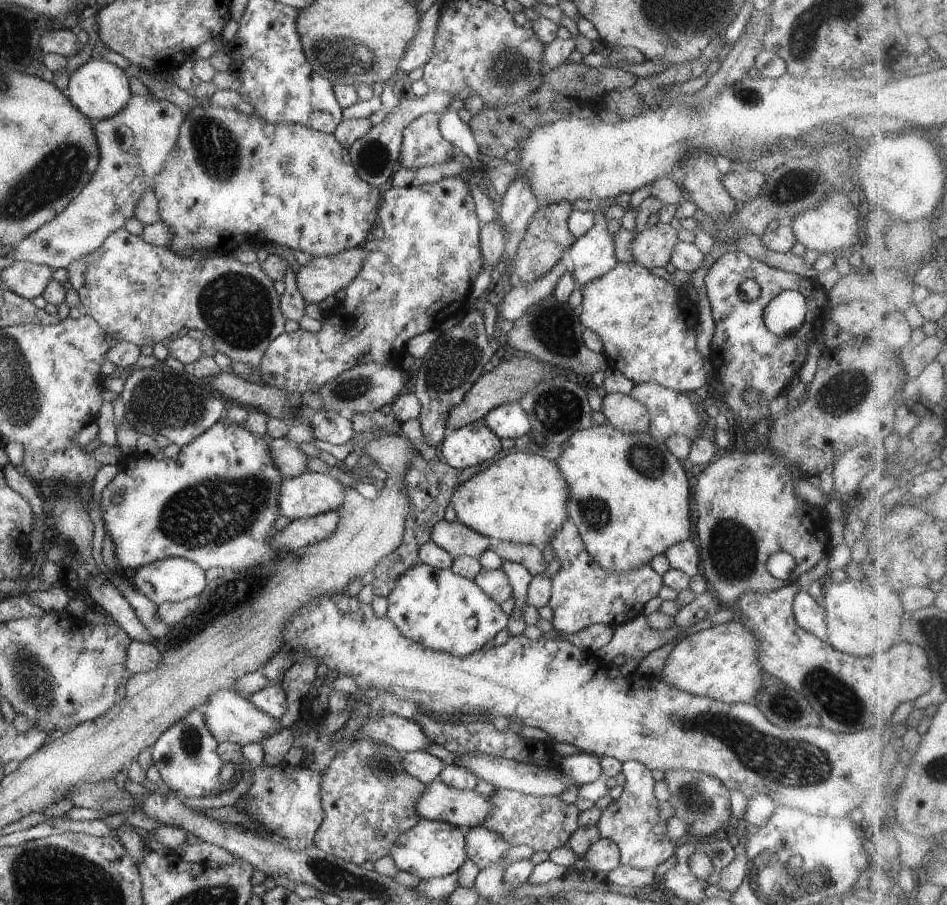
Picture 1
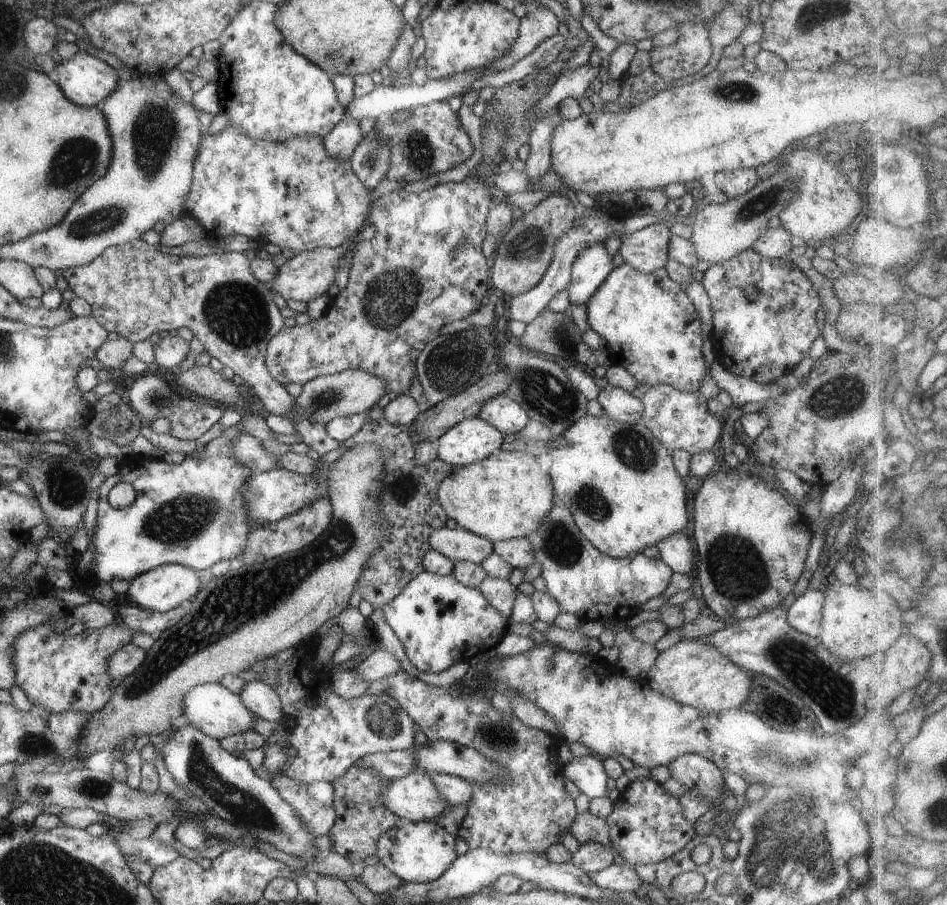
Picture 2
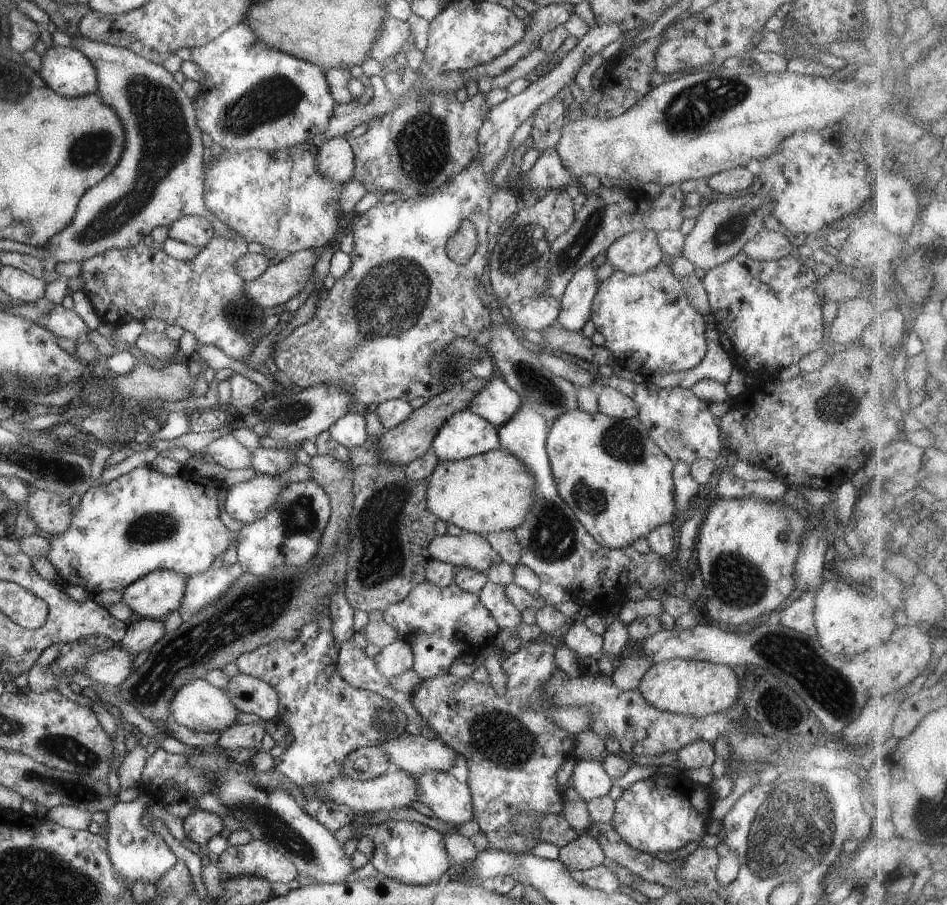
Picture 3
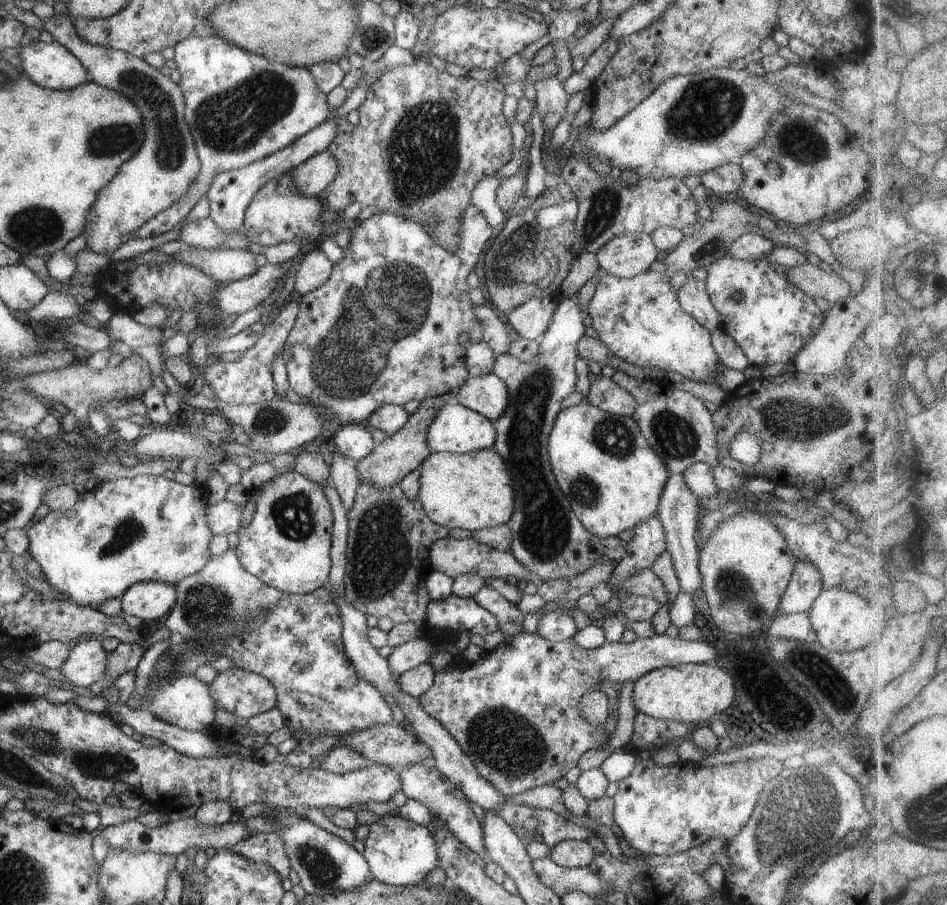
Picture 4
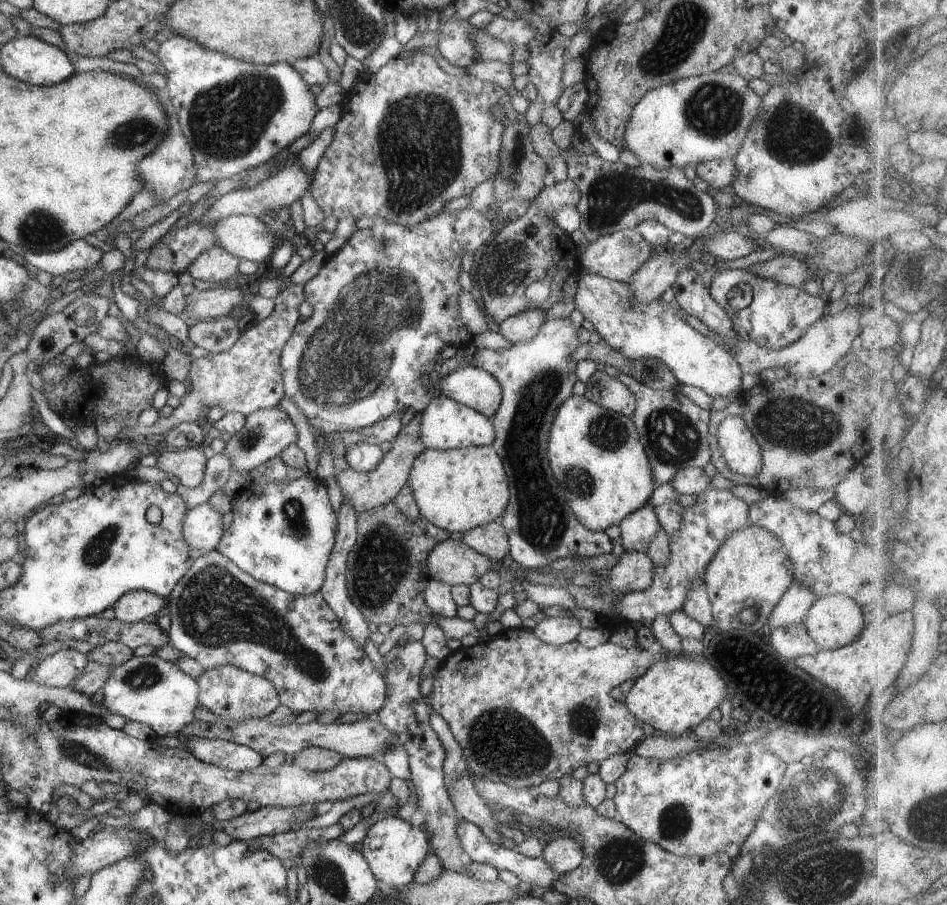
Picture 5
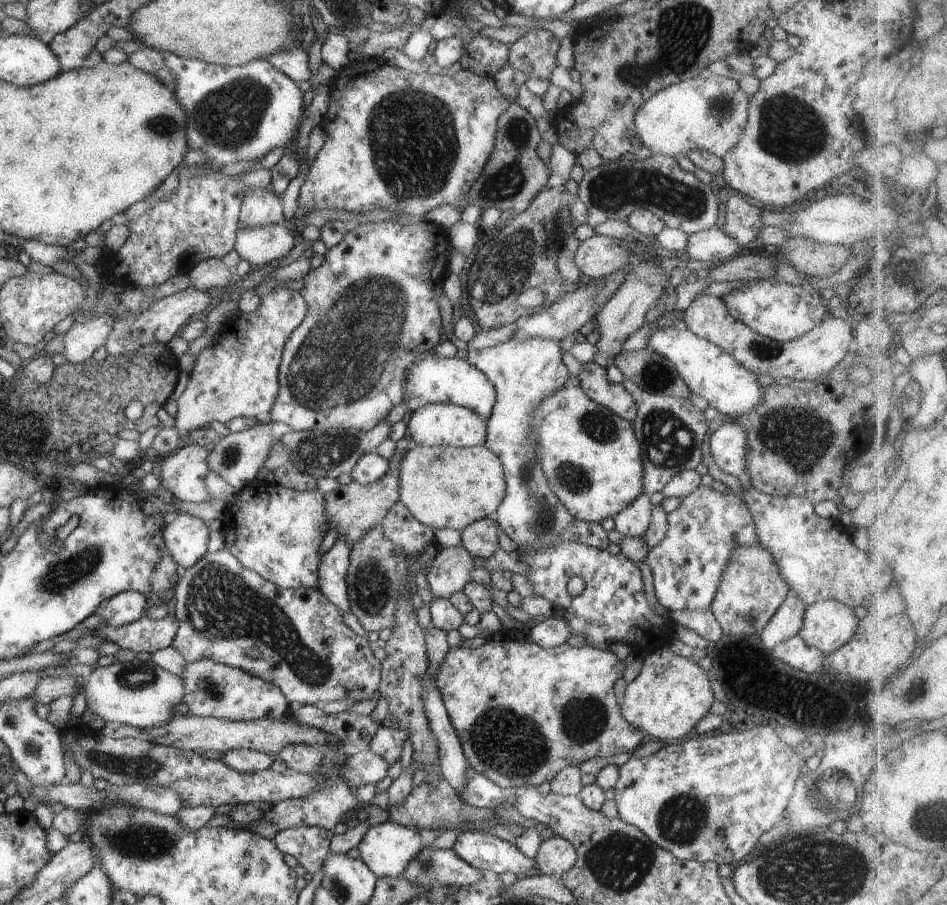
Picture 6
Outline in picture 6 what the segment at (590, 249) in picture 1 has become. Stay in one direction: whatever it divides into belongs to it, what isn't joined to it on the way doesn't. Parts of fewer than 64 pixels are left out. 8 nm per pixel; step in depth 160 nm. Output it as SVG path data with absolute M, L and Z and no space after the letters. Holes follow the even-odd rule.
M534 338L526 342L510 340L494 347L468 348L466 361L478 368L494 386L496 403L486 421L485 446L502 462L506 494L496 510L496 523L518 550L546 548L555 541L572 540L591 548L608 549L608 533L600 524L574 518L550 490L550 484L538 466L534 438L530 438L530 412L552 392L569 384L570 374L562 362L558 340Z

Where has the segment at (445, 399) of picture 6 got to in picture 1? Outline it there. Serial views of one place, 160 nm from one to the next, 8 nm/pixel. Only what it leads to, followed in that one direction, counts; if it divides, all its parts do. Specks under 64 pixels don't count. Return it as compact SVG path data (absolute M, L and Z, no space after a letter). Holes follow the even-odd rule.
M519 402L500 405L491 410L483 420L498 438L514 440L533 430L530 417Z

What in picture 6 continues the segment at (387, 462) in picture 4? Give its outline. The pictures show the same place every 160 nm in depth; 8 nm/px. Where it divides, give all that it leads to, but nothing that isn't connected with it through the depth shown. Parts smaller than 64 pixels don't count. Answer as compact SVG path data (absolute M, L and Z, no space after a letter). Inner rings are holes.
M405 437L397 442L394 456L389 460L390 468L388 468L388 472L386 472L380 480L376 480L374 484L362 486L362 484L352 481L350 484L340 484L336 490L325 494L326 526L327 528L334 526L334 528L338 530L338 538L342 538L342 540L346 540L350 546L354 546L368 530L381 524L382 520L384 520L384 516L390 511L390 508L392 508L396 502L399 502L398 490L400 490L400 488L398 474L400 474L400 462L402 462L402 456L406 454L406 448L409 447L410 443L411 440L406 440Z

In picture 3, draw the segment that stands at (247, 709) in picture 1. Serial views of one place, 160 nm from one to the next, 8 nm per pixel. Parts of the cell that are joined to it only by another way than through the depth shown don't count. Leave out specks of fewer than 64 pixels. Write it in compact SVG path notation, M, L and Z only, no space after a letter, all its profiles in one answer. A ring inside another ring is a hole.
M196 679L180 688L173 696L169 709L171 710L171 718L178 724L196 732L214 734L220 734L236 723L239 712L224 689L212 686L204 679Z

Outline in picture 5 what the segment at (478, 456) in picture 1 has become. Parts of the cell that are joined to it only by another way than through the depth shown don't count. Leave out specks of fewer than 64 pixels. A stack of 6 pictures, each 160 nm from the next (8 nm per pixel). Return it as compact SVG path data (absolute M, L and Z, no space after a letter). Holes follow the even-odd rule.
M442 394L433 396L430 404L420 412L419 419L420 440L425 449L453 450L472 446L489 446L494 442L495 431L490 419Z

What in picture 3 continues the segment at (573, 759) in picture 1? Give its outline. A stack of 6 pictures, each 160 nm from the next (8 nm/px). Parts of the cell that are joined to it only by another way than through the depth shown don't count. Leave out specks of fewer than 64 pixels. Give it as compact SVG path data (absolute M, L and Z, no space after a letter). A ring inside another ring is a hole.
M599 759L577 760L571 777L573 787L586 802L608 795L613 786Z

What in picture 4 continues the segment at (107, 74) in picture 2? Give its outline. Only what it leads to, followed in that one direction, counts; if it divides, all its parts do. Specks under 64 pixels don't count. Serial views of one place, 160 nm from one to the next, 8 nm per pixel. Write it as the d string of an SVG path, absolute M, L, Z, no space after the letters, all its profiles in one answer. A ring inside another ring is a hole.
M38 41L20 50L20 69L37 85L67 91L89 81L84 65L61 44Z

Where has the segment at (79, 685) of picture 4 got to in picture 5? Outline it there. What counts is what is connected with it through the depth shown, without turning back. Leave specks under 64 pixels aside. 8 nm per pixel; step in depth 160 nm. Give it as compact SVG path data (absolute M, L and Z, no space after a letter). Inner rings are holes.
M75 649L60 650L45 658L34 671L26 674L24 681L30 681L48 687L70 687L70 684L82 676L86 669L86 654Z

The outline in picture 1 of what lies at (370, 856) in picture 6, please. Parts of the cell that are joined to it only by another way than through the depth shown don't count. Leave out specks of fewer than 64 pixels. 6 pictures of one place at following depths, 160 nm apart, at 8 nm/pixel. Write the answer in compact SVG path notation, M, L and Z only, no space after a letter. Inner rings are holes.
M424 819L394 841L390 856L399 871L408 872L420 880L444 877L457 872L466 862L466 831L450 823Z

